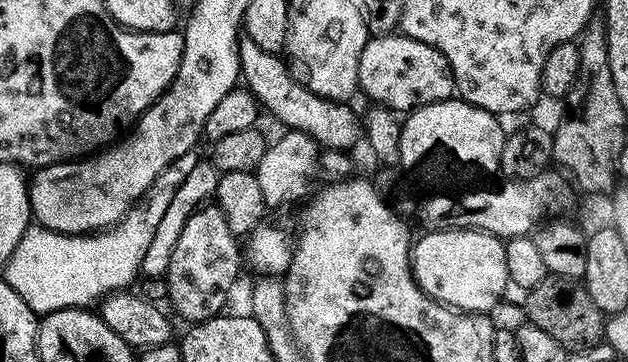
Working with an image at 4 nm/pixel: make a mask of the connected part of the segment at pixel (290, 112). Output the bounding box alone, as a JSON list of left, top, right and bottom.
[239,35,363,151]

